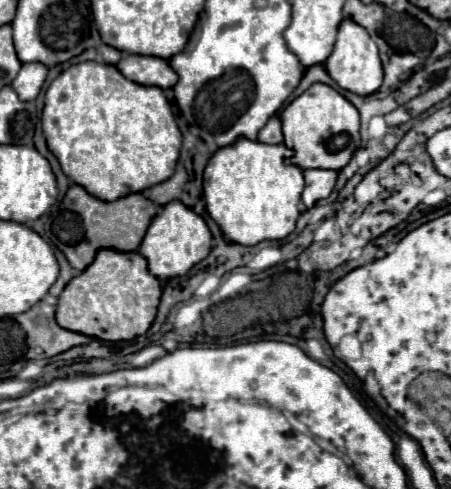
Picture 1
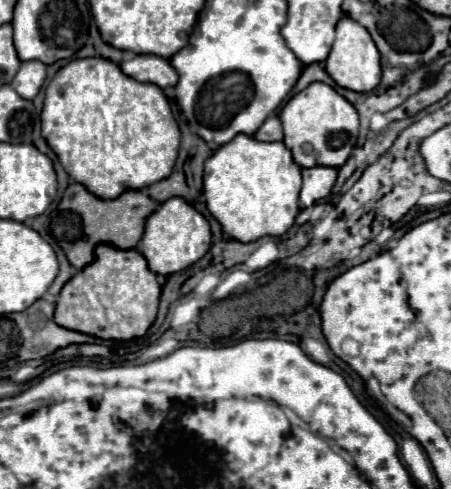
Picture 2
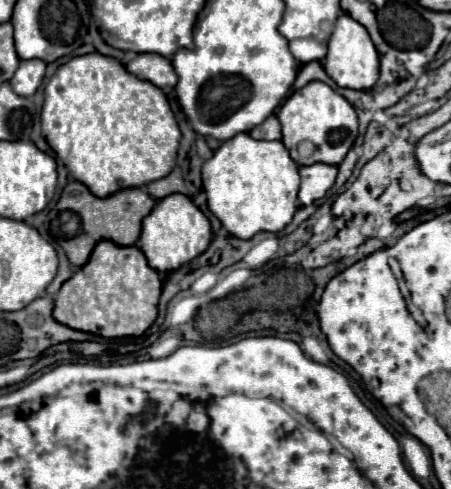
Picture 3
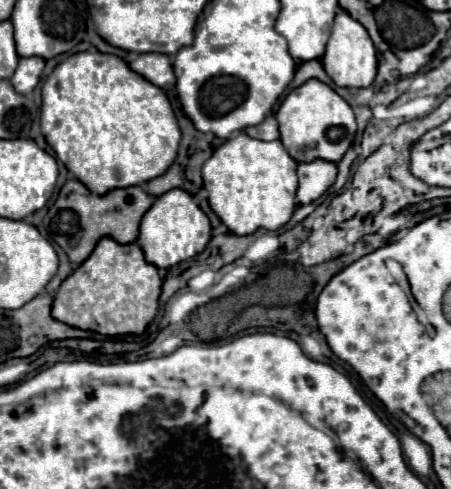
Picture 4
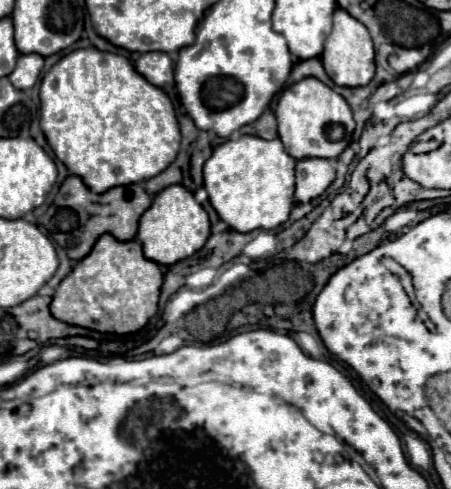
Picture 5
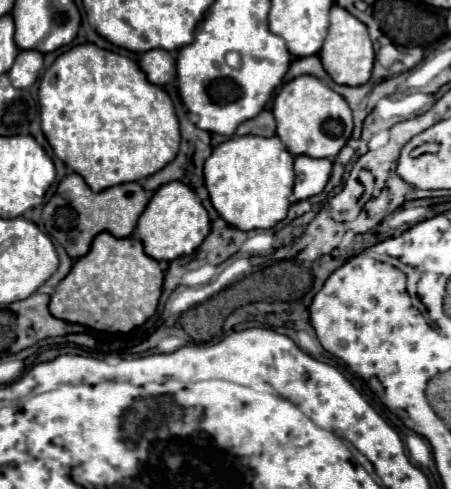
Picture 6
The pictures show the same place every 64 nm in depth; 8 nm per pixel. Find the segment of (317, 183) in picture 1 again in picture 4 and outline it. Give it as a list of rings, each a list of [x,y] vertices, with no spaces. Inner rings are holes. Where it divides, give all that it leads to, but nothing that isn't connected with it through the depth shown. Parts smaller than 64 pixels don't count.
[[[312,160],[308,164],[298,164],[298,192],[296,198],[300,204],[310,204],[320,198],[336,180],[336,164],[328,164],[328,160]]]

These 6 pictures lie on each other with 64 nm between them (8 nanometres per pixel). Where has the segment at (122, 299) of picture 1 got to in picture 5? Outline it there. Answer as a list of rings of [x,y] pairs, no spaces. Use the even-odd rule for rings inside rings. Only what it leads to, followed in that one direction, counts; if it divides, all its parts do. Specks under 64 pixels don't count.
[[[110,234],[100,236],[92,252],[76,262],[74,270],[60,282],[50,304],[54,318],[98,332],[138,332],[158,310],[162,270],[142,254],[138,240],[120,242]]]

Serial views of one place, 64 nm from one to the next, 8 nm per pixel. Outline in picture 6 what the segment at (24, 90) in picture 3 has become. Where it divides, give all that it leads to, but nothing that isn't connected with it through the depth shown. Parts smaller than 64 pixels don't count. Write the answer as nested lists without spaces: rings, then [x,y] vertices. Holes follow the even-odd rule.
[[[20,50],[14,66],[10,68],[8,76],[12,80],[14,88],[28,88],[36,82],[40,70],[44,66],[44,58],[40,52],[32,52],[32,50]]]

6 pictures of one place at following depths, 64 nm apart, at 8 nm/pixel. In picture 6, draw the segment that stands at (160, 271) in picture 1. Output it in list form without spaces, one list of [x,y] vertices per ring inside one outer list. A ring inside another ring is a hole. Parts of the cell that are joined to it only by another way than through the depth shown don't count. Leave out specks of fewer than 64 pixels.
[[[174,180],[172,184],[164,184],[164,188],[158,188],[152,194],[148,208],[142,212],[136,226],[136,236],[142,240],[144,252],[154,260],[168,260],[168,262],[192,254],[202,244],[208,232],[210,232],[210,218],[206,208],[198,200],[196,192],[186,184],[180,184],[178,180]]]

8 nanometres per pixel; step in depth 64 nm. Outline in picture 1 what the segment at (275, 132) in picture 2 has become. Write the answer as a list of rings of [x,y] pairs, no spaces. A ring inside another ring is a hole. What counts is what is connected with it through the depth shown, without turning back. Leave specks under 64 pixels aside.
[[[272,116],[268,124],[258,132],[258,140],[266,144],[280,144],[282,142],[282,124],[278,116]]]

